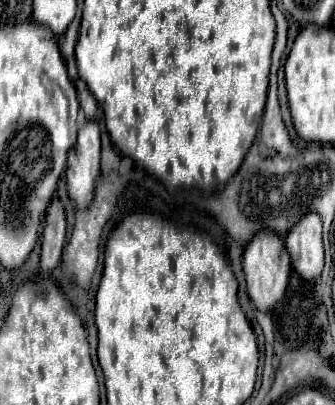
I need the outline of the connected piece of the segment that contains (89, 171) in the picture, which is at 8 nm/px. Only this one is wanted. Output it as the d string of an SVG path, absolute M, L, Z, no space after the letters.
M86 119L78 131L76 145L68 153L68 193L78 207L86 207L92 199L92 189L100 175L100 133L96 119Z

